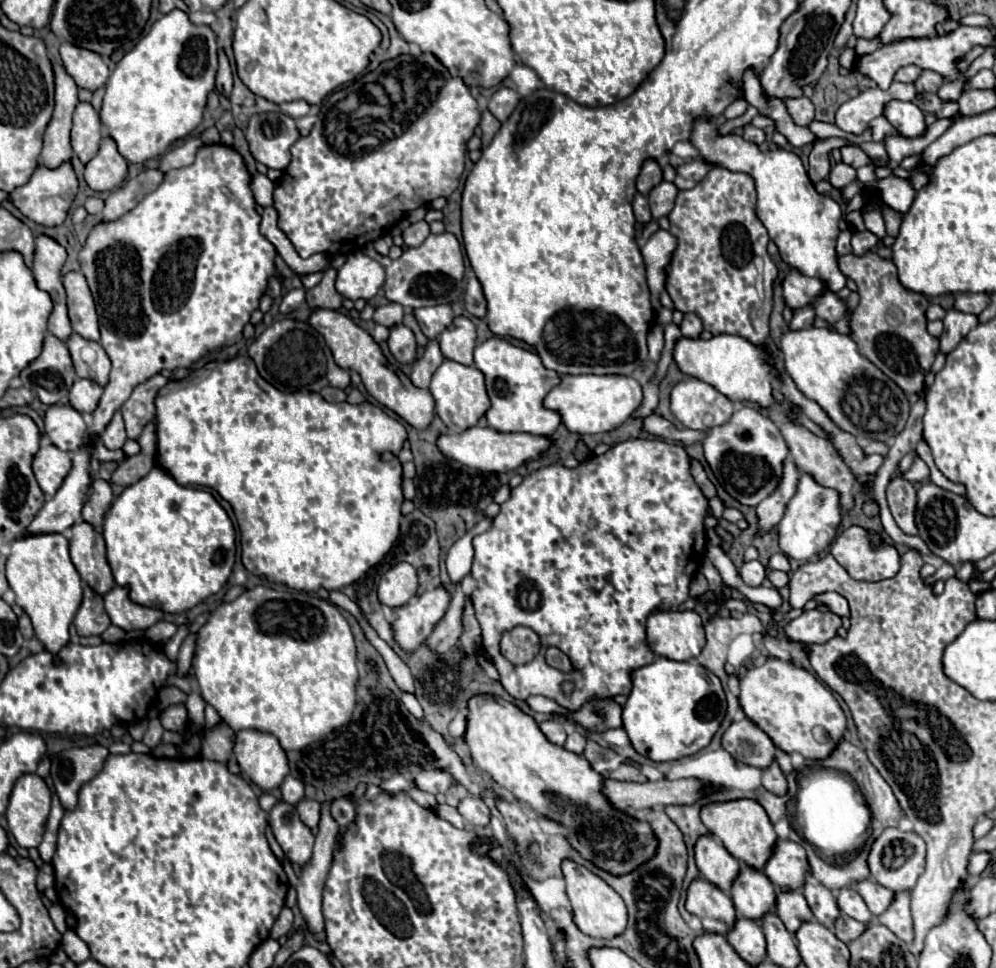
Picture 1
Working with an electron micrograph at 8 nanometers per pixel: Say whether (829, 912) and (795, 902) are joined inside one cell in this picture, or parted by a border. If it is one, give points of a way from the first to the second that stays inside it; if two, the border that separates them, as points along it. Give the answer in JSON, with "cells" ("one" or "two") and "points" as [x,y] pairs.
{"cells":"two","points":[[802,890],[803,895],[805,896],[805,899],[807,900],[807,903],[809,904],[811,911],[813,912],[814,920]]}

